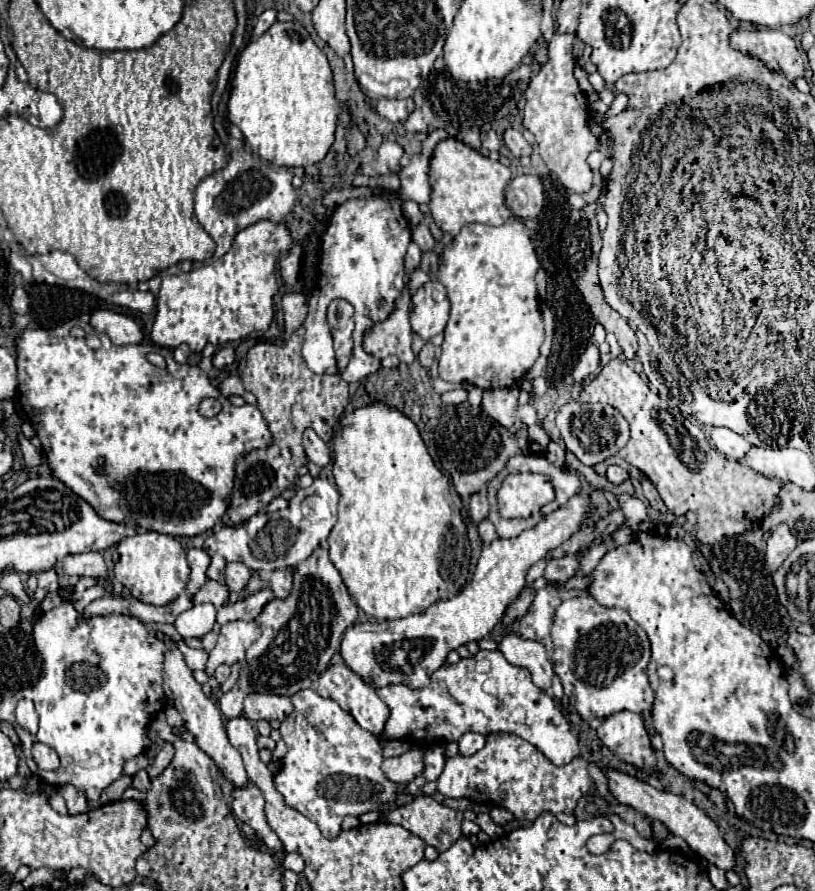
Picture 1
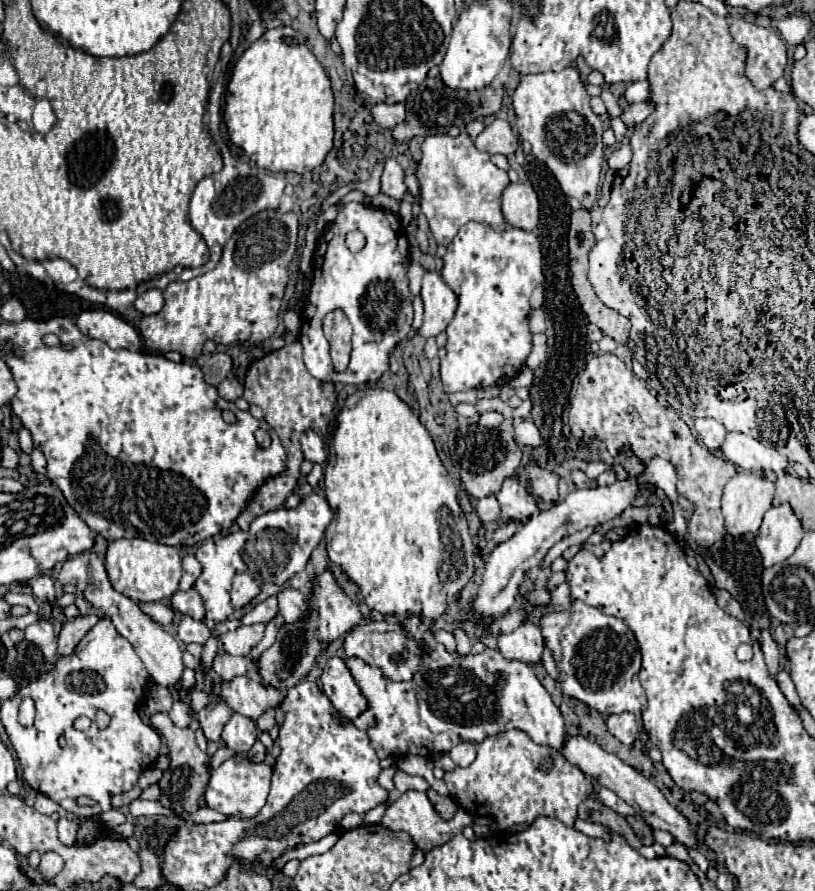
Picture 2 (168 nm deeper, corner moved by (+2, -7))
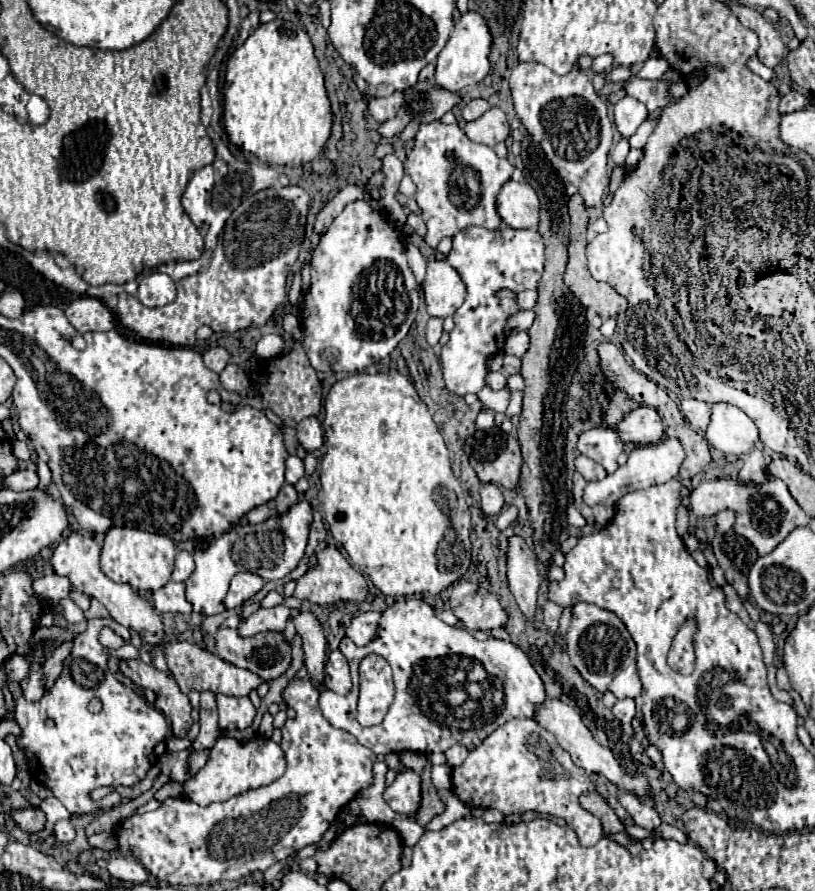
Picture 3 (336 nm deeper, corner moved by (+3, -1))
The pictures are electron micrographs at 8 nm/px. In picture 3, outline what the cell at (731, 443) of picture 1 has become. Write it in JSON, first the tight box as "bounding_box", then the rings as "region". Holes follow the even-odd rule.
{"bounding_box":[680,400,710,432],"region":[[[682,400],[680,404],[682,414],[688,418],[690,426],[696,432],[704,432],[706,424],[710,424],[710,406],[706,402],[698,402],[698,400]]]}

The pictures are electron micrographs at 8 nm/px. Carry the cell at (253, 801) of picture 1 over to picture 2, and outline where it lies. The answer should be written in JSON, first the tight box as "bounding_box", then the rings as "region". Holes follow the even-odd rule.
{"bounding_box":[205,756,273,818],"region":[[[241,756],[225,760],[219,768],[211,770],[209,784],[205,788],[205,802],[209,808],[229,814],[229,816],[241,816],[251,818],[255,816],[267,802],[269,794],[269,782],[273,776],[273,768],[265,762],[251,762]]]}

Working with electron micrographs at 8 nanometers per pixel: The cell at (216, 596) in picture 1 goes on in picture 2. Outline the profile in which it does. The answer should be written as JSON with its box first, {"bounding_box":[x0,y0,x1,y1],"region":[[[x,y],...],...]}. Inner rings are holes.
{"bounding_box":[169,588,205,620],"region":[[[195,588],[187,590],[187,592],[175,592],[169,598],[169,606],[183,614],[183,616],[191,616],[193,620],[203,620],[205,618],[205,610],[203,610],[203,602],[199,598],[199,592]]]}

